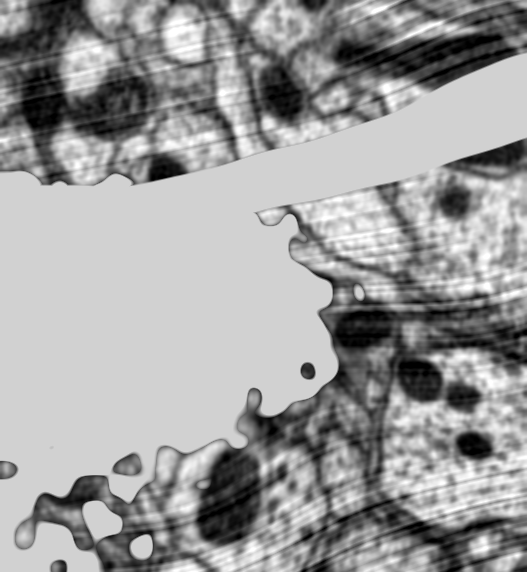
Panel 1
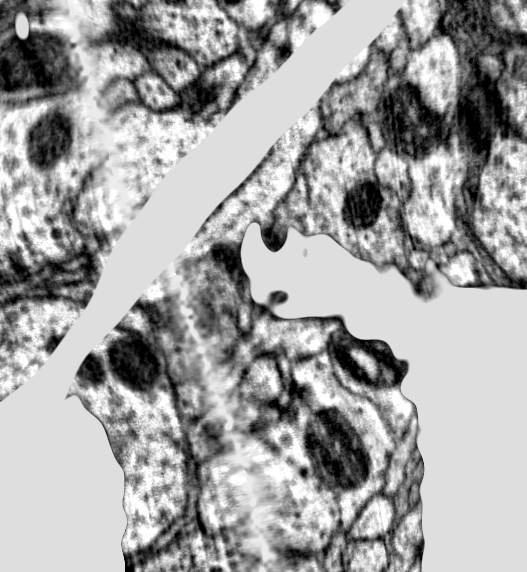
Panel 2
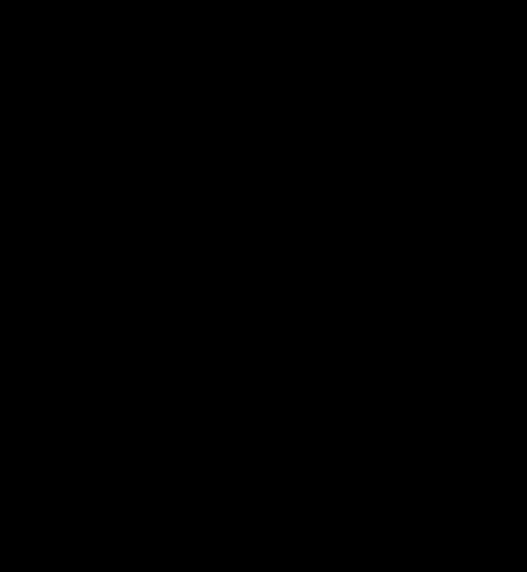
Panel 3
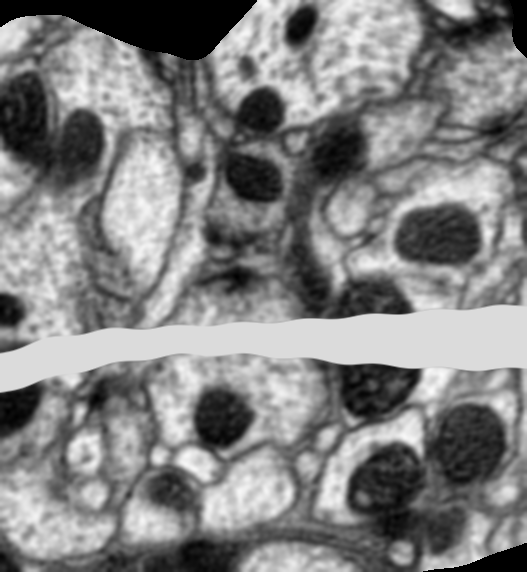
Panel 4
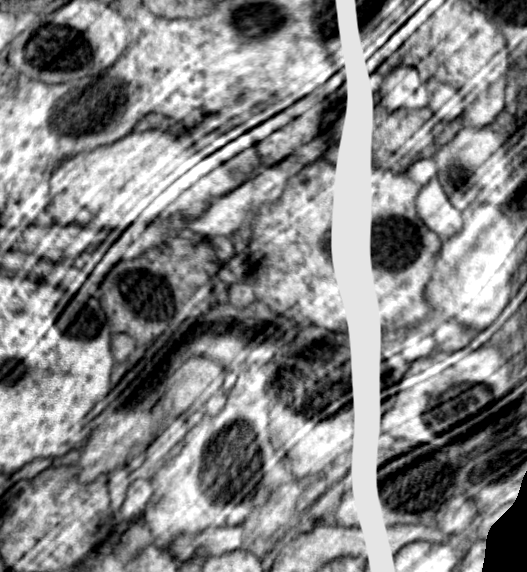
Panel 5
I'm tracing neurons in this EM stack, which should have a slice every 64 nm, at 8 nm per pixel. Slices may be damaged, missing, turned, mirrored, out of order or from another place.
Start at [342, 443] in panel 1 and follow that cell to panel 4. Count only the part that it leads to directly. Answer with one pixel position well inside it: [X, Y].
[394, 130]

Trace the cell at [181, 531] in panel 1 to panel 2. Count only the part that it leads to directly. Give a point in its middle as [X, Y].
[334, 453]

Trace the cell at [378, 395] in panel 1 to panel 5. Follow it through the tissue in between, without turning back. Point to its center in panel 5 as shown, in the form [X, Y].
[122, 347]

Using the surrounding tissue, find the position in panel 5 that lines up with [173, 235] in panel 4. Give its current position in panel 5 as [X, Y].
[190, 203]

